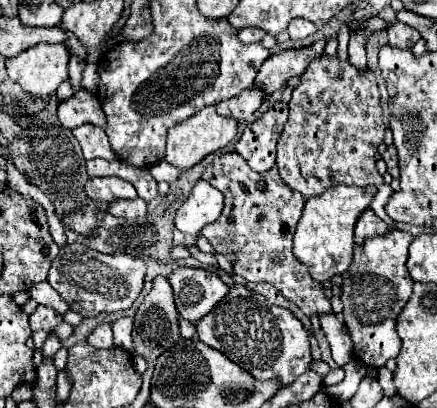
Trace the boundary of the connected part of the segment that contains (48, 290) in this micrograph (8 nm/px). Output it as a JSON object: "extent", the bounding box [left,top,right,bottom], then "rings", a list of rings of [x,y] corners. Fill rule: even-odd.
{"extent":[30,281,70,313],"rings":[[[42,281],[42,283],[32,285],[30,297],[32,297],[36,303],[40,303],[40,305],[48,305],[48,307],[56,309],[58,313],[66,313],[66,311],[70,309],[68,303],[52,289],[52,285],[50,285],[48,281]]]}

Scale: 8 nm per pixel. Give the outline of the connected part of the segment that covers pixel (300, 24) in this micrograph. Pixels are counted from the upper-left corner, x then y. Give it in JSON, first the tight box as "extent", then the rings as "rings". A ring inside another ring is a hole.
{"extent":[288,19,316,39],"rings":[[[294,19],[288,27],[288,33],[292,39],[304,39],[304,37],[310,37],[316,33],[316,25],[306,19]]]}

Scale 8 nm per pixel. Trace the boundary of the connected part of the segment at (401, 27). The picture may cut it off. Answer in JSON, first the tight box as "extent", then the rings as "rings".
{"extent":[388,23,420,49],"rings":[[[388,23],[388,37],[392,41],[392,47],[410,49],[420,39],[420,33],[416,33],[416,29],[412,27],[406,27],[404,23]]]}

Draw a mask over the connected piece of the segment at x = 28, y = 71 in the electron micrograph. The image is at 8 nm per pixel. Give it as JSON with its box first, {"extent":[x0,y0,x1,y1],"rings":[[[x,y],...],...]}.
{"extent":[6,43,70,99],"rings":[[[38,43],[6,59],[6,71],[26,93],[46,99],[68,79],[68,59],[70,53],[62,43]]]}

